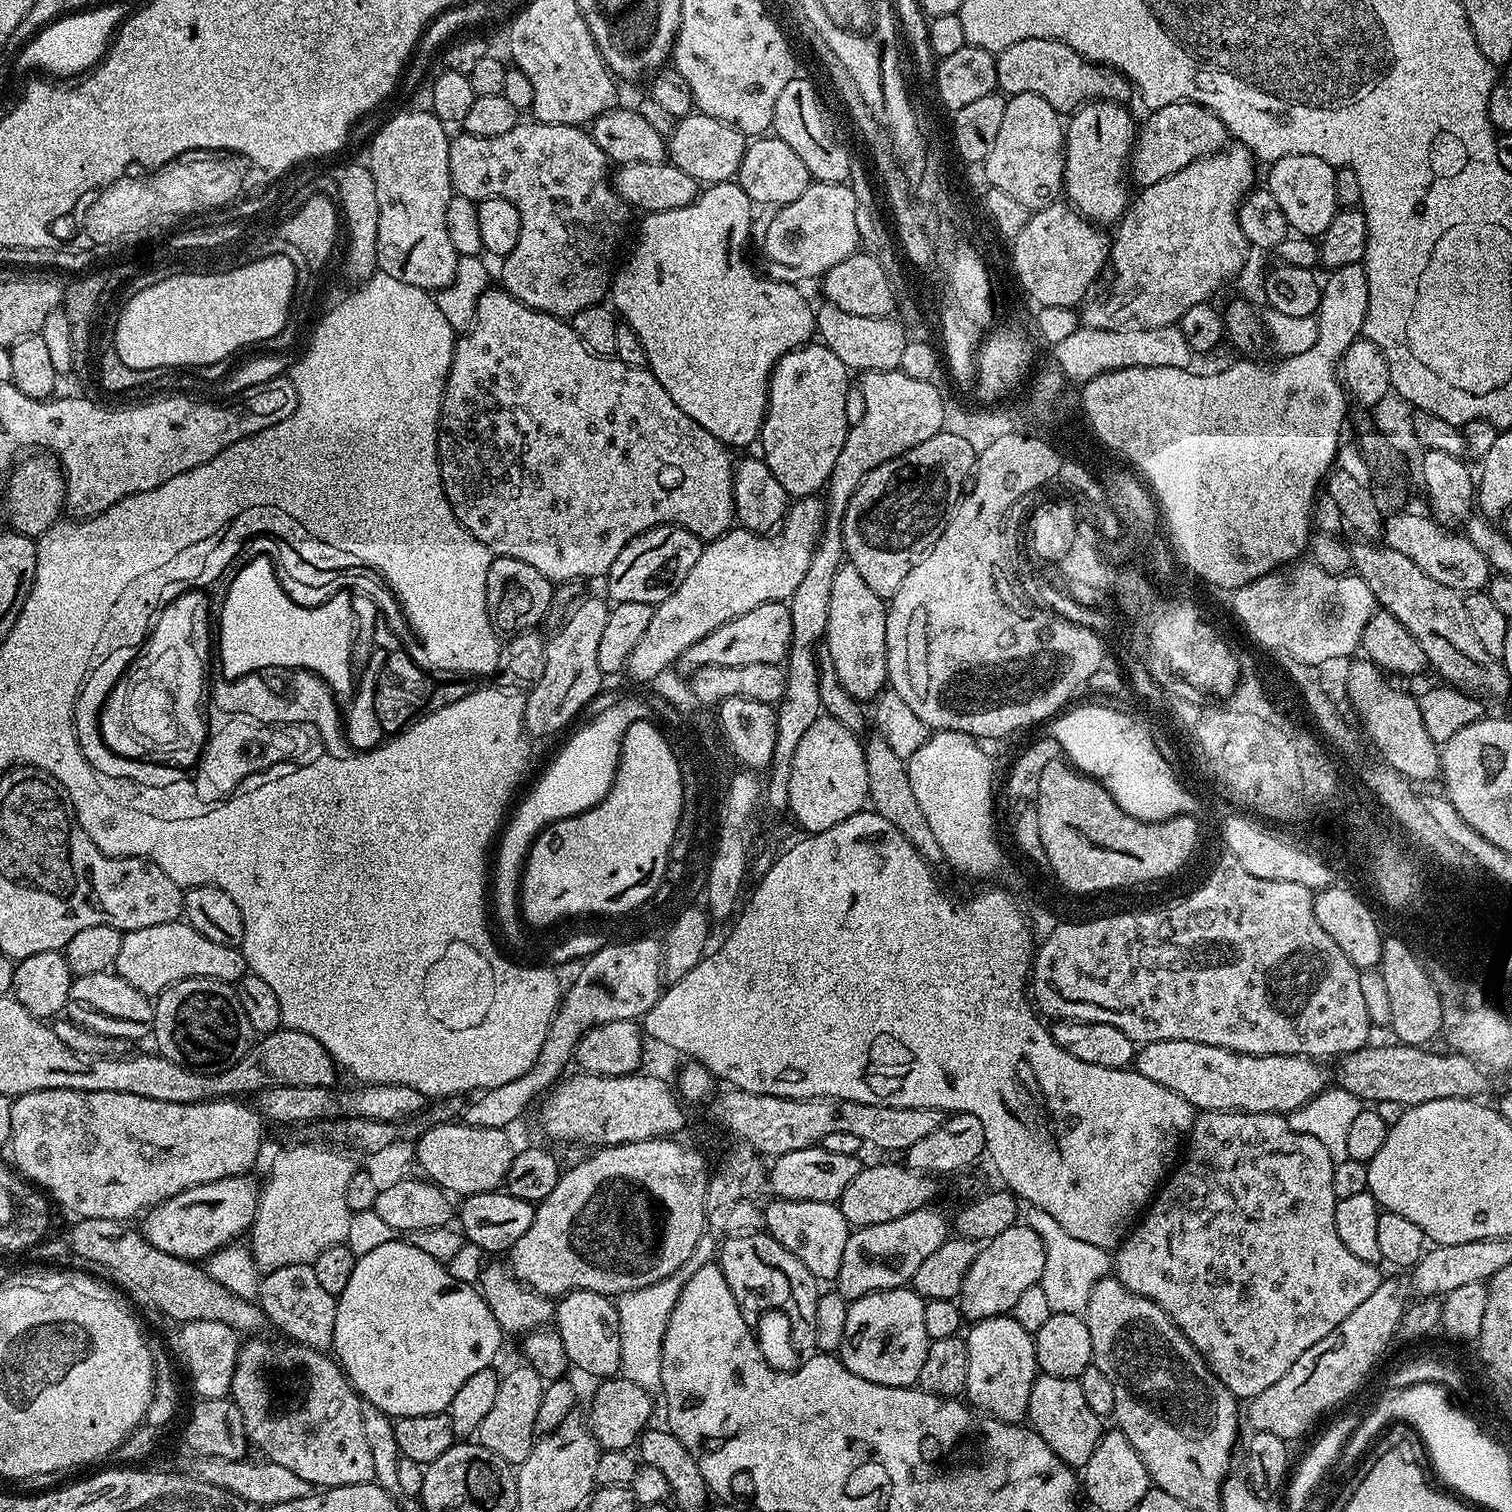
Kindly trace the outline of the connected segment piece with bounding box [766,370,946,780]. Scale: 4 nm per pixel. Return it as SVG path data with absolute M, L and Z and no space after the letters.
M902 371L865 372L859 377L858 387L862 390L862 398L866 398L866 414L862 414L862 422L851 425L848 437L842 446L842 454L838 454L838 462L834 462L834 470L826 485L828 500L824 509L824 527L820 530L820 538L810 558L810 570L798 582L798 590L794 590L791 600L787 601L792 623L792 647L788 650L786 675L784 678L784 696L776 710L776 749L766 776L776 780L790 780L790 770L794 766L794 750L798 750L798 742L802 742L802 734L814 726L814 722L822 715L820 706L820 669L817 661L812 660L812 647L823 641L828 629L830 618L830 590L834 582L834 574L838 574L840 565L845 563L844 550L844 511L854 494L854 490L882 462L898 458L906 450L934 438L943 426L943 408L945 397L940 397L937 385L930 380L910 378L910 374Z

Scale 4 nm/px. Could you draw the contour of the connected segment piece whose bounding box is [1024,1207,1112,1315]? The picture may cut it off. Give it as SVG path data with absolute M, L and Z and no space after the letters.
M1029 1207L1026 1211L1028 1212L1024 1222L1042 1238L1046 1249L1046 1266L1040 1285L1045 1291L1052 1312L1081 1315L1088 1305L1090 1291L1099 1280L1111 1273L1112 1258L1109 1251L1071 1237L1041 1208Z

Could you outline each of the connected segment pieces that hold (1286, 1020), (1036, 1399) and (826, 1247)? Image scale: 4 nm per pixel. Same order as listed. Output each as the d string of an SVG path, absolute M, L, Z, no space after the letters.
M1225 855L1223 859L1224 861L1205 878L1204 885L1201 888L1194 889L1185 900L1180 900L1177 904L1168 904L1165 908L1148 908L1145 912L1116 912L1113 916L1096 916L1094 918L1092 916L1083 920L1069 919L1067 921L1068 924L1064 924L1064 922L1057 923L1051 934L1039 941L1038 947L1034 952L1032 971L1030 973L1030 996L1034 1001L1035 1007L1045 1017L1052 1016L1051 1018L1059 1018L1061 1020L1088 1020L1092 1024L1118 1026L1118 1030L1122 1030L1122 1034L1126 1034L1140 1046L1150 1042L1162 1042L1163 1040L1185 1040L1186 1042L1202 1042L1206 1046L1218 1046L1231 1052L1240 1052L1243 1056L1306 1056L1309 1058L1321 1058L1320 1056L1339 1058L1345 1056L1347 1052L1356 1052L1360 1048L1365 1047L1369 1043L1368 1035L1374 1032L1374 1025L1370 1014L1366 1010L1366 1001L1362 998L1360 972L1352 965L1350 958L1346 958L1346 954L1342 954L1338 942L1334 942L1334 938L1330 938L1330 934L1326 934L1326 930L1322 930L1322 926L1318 926L1318 918L1314 912L1316 897L1313 889L1302 886L1298 882L1270 882L1270 878L1254 878L1254 874L1248 873L1243 868L1242 862L1238 862L1238 858Z
M1037 1375L1030 1390L1027 1419L1034 1431L1046 1442L1046 1446L1050 1446L1052 1453L1062 1458L1062 1462L1073 1470L1083 1469L1090 1454L1094 1454L1100 1445L1102 1417L1094 1414L1090 1406L1086 1406L1086 1397L1082 1394L1079 1379Z
M772 1198L769 1201L769 1204L763 1205L764 1226L767 1235L773 1236L786 1250L790 1250L794 1257L800 1258L807 1270L810 1270L810 1274L816 1276L818 1281L835 1281L838 1270L842 1266L842 1254L846 1250L850 1231L850 1226L842 1214L839 1203L802 1202L801 1200L781 1200L779 1198Z

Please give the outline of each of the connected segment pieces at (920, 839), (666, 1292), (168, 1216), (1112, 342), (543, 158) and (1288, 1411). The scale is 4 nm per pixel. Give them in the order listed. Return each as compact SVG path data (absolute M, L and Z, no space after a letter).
M878 734L869 735L863 741L863 746L871 811L886 818L886 822L890 822L890 826L894 826L894 830L898 830L898 834L902 834L902 838L906 838L906 842L910 842L910 846L918 850L918 854L927 864L943 865L945 859L942 846L938 846L938 838L934 838L933 832L930 831L930 822L926 822L926 814L922 814L922 806L918 806L918 798L914 798L914 786L910 786L907 763L898 758L898 754L890 750L886 738Z
M679 1275L667 1276L642 1290L626 1292L619 1297L616 1304L616 1313L620 1323L620 1372L630 1382L642 1386L649 1394L661 1391L662 1378L662 1342L666 1334L666 1326L674 1306L678 1302L680 1285Z
M245 1174L227 1176L218 1182L206 1182L202 1186L182 1190L177 1196L149 1208L143 1217L142 1231L145 1238L158 1250L166 1250L166 1254L193 1262L215 1256L220 1249L239 1241L236 1239L252 1227L256 1206L260 1202L258 1184L252 1178Z
M1079 326L1072 334L1056 345L1055 367L1059 368L1069 381L1077 380L1080 386L1093 380L1103 372L1113 372L1123 368L1186 368L1193 367L1194 353L1190 342L1182 338L1178 326L1170 328L1115 328L1098 330Z
M521 122L494 138L482 138L465 131L459 135L453 135L448 142L453 193L469 196L477 202L485 196L501 196L513 204L522 218L518 246L514 246L501 263L504 265L500 268L499 283L504 291L536 312L561 318L571 318L578 310L601 303L610 292L614 279L612 259L624 236L624 223L630 209L616 191L610 179L609 158L598 142L594 142L591 131L574 124Z
M1381 1279L1378 1290L1374 1290L1374 1294L1370 1294L1370 1298L1362 1302L1362 1306L1356 1307L1339 1326L1334 1326L1334 1330L1330 1330L1330 1334L1326 1334L1322 1342L1314 1342L1314 1346L1310 1346L1310 1350L1306 1350L1306 1354L1302 1354L1302 1358L1298 1358L1298 1362L1294 1362L1294 1366L1290 1366L1290 1370L1286 1370L1286 1374L1282 1374L1282 1378L1274 1382L1274 1386L1262 1390L1262 1394L1247 1401L1246 1420L1248 1416L1249 1422L1253 1424L1252 1428L1257 1432L1269 1431L1284 1441L1293 1442L1299 1436L1306 1435L1311 1430L1312 1423L1323 1412L1330 1411L1335 1404L1343 1405L1349 1398L1355 1397L1359 1393L1356 1391L1363 1386L1364 1379L1371 1374L1376 1359L1387 1350L1388 1343L1393 1343L1396 1327L1406 1307L1403 1296L1404 1292L1398 1281Z

